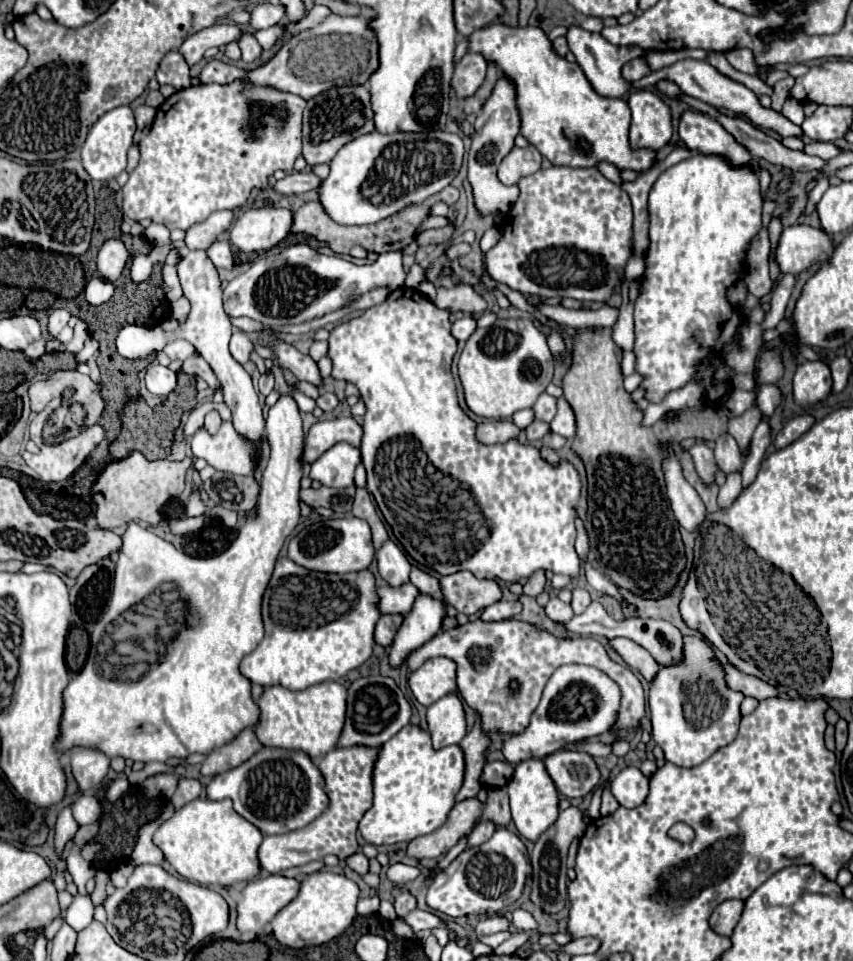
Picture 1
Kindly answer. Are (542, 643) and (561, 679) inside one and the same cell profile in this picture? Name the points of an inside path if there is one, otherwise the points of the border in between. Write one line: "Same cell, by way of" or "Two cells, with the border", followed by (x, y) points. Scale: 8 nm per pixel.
Two cells, with the border (528, 723), (535, 709), (539, 706), (545, 685), (549, 682), (551, 675), (561, 665), (590, 665), (606, 673), (616, 683)

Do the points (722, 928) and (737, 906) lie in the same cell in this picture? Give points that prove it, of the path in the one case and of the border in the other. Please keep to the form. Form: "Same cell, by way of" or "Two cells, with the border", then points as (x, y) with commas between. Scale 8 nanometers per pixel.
Same cell, by way of (730, 917)

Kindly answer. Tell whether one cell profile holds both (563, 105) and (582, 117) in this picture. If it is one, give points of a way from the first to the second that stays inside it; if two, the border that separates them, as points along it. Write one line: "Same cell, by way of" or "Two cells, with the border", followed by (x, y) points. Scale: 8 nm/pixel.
Same cell, by way of (572, 115)

